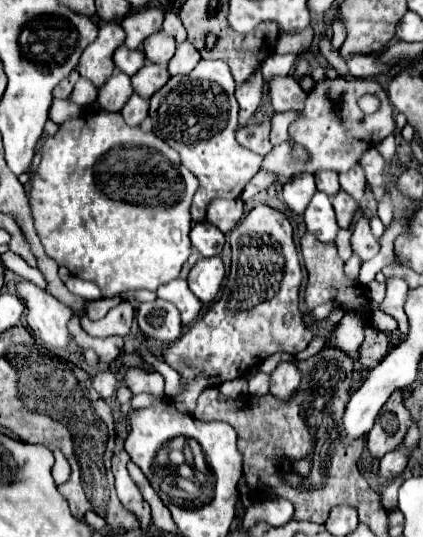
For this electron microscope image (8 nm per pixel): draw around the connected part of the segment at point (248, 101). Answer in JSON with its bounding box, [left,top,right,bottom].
[235,70,265,126]

